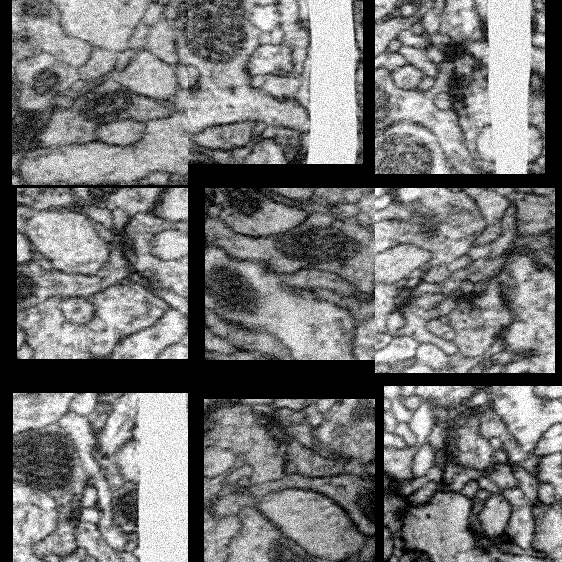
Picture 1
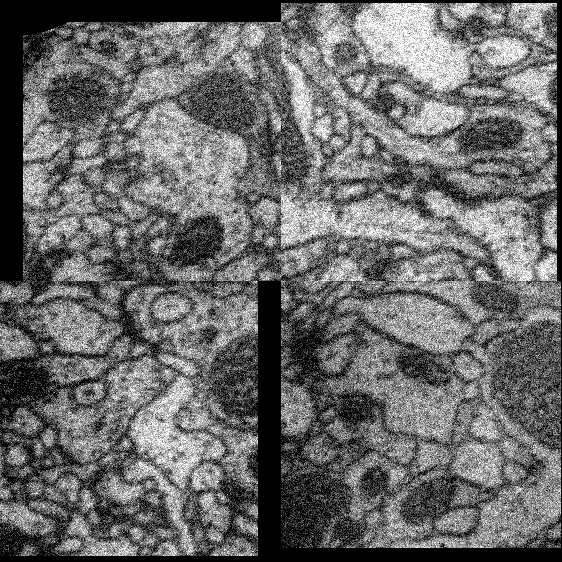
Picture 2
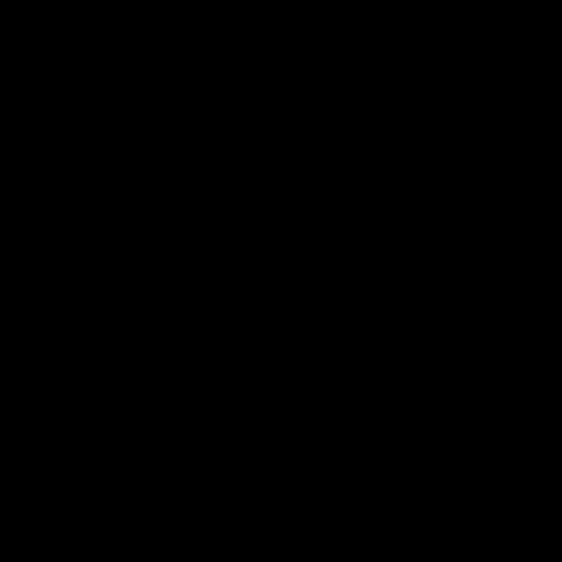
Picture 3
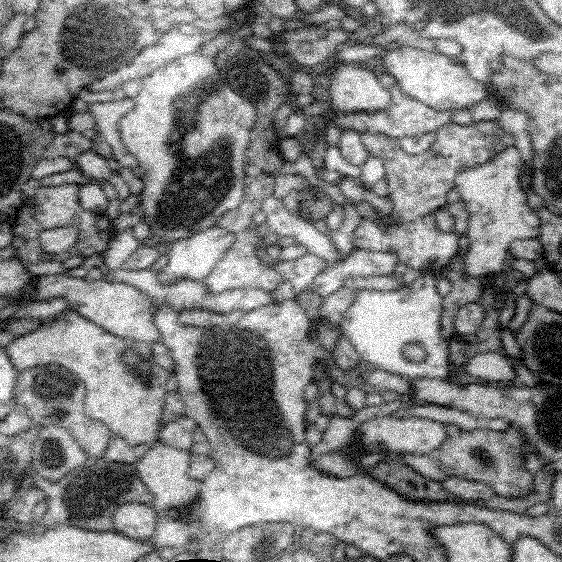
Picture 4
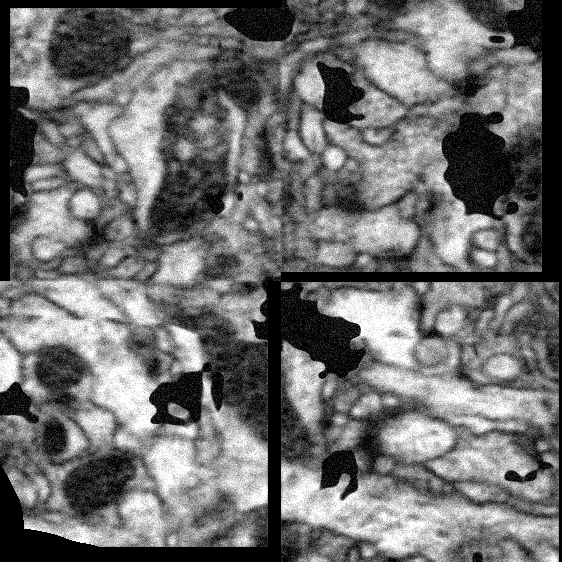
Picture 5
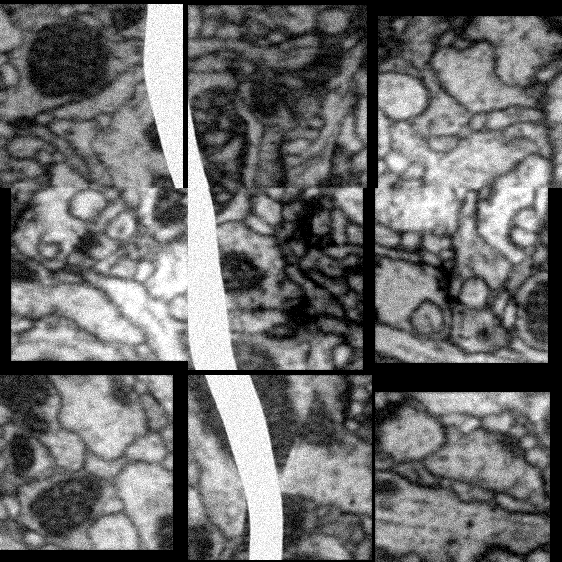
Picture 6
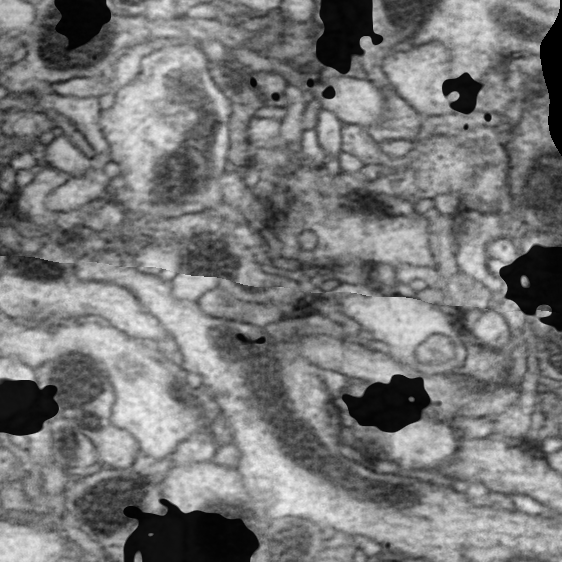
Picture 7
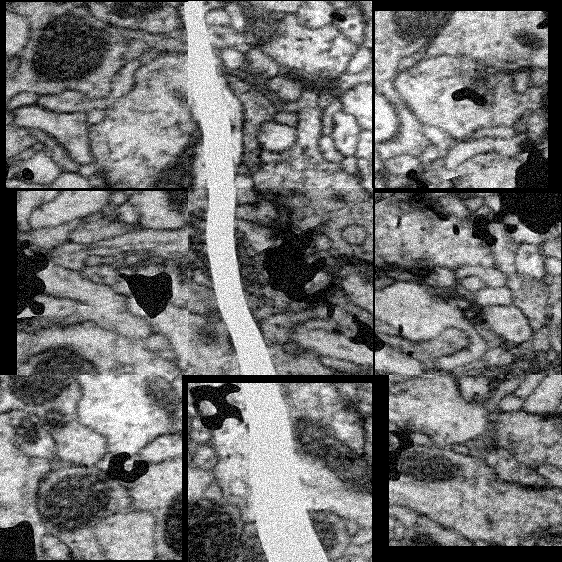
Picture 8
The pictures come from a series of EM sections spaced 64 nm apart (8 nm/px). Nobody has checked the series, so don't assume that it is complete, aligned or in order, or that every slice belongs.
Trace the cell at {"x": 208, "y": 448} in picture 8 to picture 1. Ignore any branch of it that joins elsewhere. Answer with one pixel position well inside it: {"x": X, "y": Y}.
{"x": 184, "y": 101}

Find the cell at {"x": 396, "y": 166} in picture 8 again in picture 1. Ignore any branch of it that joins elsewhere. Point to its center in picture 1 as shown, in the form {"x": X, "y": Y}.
{"x": 79, "y": 312}

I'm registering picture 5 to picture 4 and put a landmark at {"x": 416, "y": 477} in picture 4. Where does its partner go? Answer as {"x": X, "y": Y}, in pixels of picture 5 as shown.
{"x": 431, "y": 478}

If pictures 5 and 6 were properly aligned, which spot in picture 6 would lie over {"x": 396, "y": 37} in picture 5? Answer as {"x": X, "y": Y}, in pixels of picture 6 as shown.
{"x": 465, "y": 42}

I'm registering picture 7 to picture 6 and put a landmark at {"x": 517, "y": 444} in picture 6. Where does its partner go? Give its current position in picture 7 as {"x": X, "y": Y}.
{"x": 538, "y": 447}

